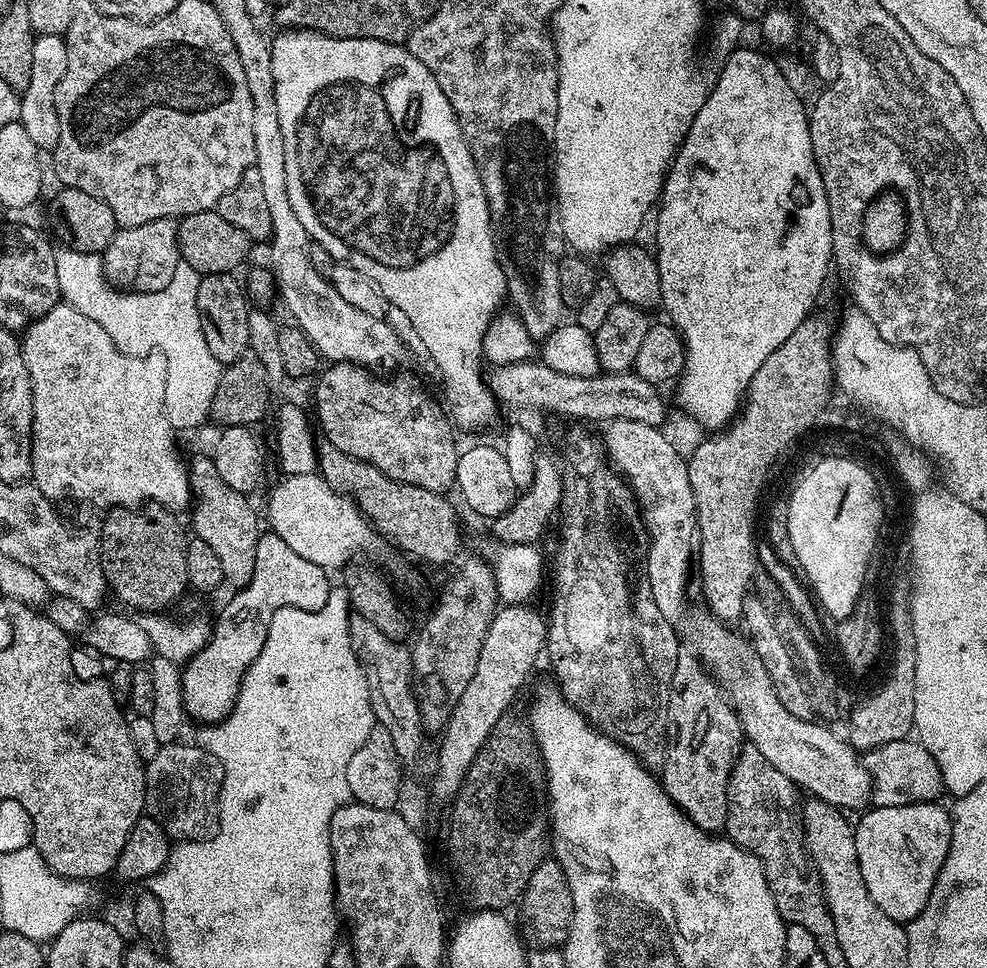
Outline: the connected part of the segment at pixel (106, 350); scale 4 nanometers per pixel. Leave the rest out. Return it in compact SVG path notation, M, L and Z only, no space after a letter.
M63 302L24 329L20 353L32 379L34 402L30 480L48 500L61 502L73 496L97 504L100 510L147 504L181 510L193 503L188 464L176 449L177 433L164 409L166 374L159 359L131 356L118 350L98 322L86 318L86 314L78 314L78 310Z

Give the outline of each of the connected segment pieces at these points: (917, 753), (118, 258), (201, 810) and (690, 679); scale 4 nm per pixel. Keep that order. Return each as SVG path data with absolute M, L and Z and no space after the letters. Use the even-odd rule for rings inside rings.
M915 739L886 742L886 746L871 748L869 752L863 753L862 759L872 779L870 800L877 808L936 802L941 799L940 792L945 791L938 762L934 762L931 754Z
M158 218L142 226L120 228L105 246L104 277L113 288L138 292L157 292L174 279L174 270L182 263L178 246L178 223L170 218Z
M199 743L161 744L158 754L147 761L144 769L144 807L147 815L153 816L166 830L169 841L187 842L190 840L210 840L220 830L220 798L224 790L224 771L220 760L214 758Z
M688 650L681 651L674 666L672 684L668 687L667 706L670 739L666 744L666 755L662 765L662 783L666 794L702 831L719 833L728 817L728 779L732 773L732 763L736 761L736 755L740 753L746 740L740 719L737 718L736 712L712 673L701 664L699 656Z

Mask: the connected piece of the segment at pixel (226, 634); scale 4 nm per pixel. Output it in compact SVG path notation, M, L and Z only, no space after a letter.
M270 530L261 531L258 538L258 551L254 558L254 578L246 588L233 591L232 597L224 604L224 609L217 614L212 624L212 635L207 637L205 643L196 650L196 653L183 665L180 681L182 682L182 698L184 710L189 717L192 716L204 726L219 724L232 713L232 707L236 705L236 699L240 693L240 683L244 681L244 673L247 672L253 662L262 654L262 646L268 640L270 622L276 616L278 610L283 608L311 608L313 610L326 606L326 598L333 590L333 581L328 581L329 569L322 566L314 566L314 562L306 562L306 558L296 553L282 538Z

